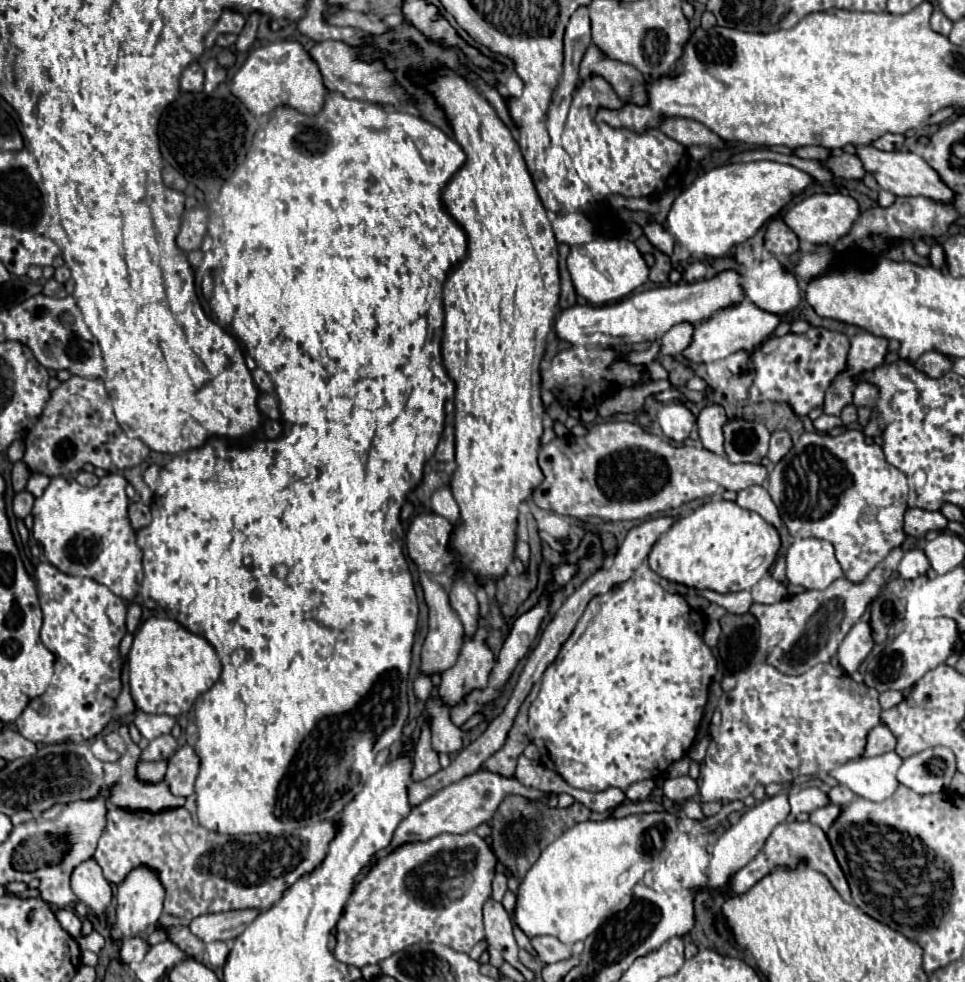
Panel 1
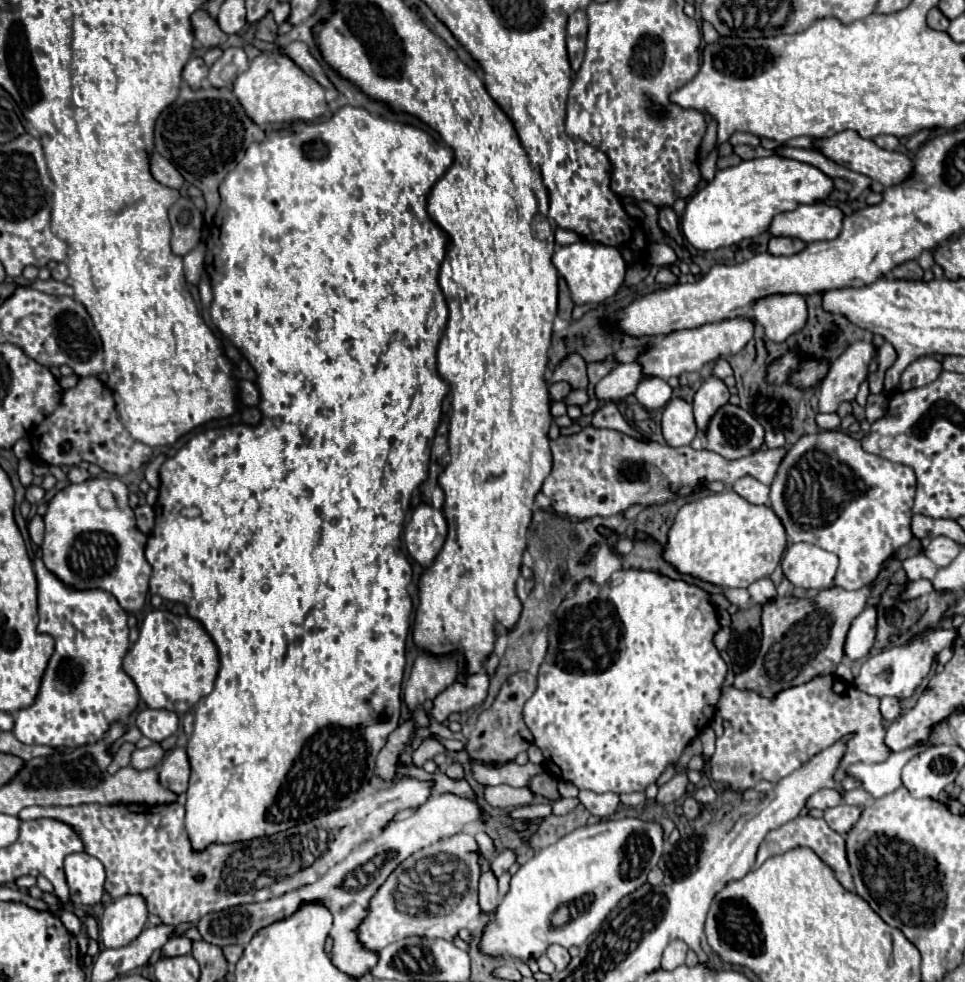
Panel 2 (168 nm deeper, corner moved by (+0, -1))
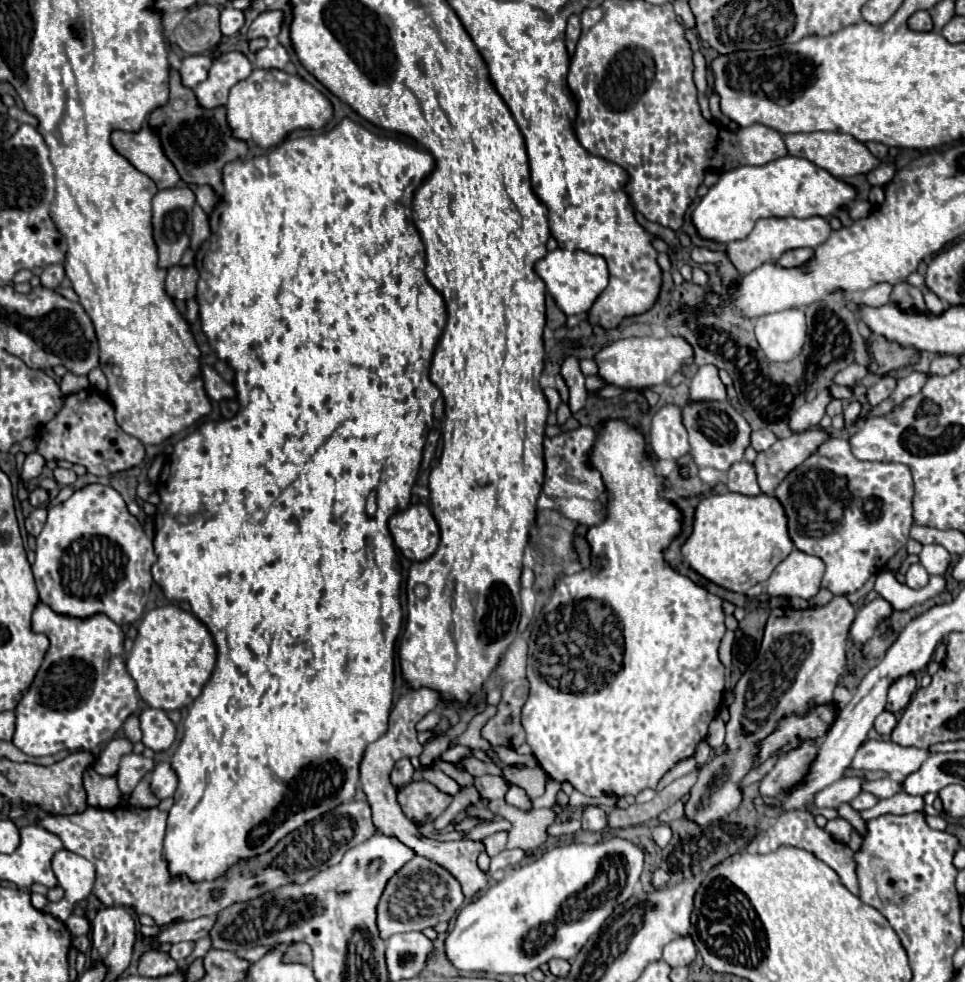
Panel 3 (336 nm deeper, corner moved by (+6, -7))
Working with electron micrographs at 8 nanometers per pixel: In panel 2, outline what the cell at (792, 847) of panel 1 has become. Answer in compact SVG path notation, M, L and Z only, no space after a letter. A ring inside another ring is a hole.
M800 815L800 817L796 817L796 819L788 821L788 823L784 823L782 827L770 831L770 833L766 835L766 839L762 841L760 849L758 849L758 857L756 857L754 867L760 867L768 857L786 853L786 851L790 851L790 849L794 849L794 847L812 847L814 853L816 853L824 863L828 863L828 865L834 869L838 881L840 881L848 891L854 891L854 881L852 881L852 875L850 875L850 865L846 863L846 839L844 839L842 835L838 835L836 831L832 831L824 819L816 819L816 817L812 817L812 815Z

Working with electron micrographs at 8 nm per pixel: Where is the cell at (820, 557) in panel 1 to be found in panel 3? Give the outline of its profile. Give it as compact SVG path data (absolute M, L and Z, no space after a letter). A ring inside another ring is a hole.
M794 549L770 575L766 591L774 597L802 597L810 599L818 593L824 575L824 561L820 557Z

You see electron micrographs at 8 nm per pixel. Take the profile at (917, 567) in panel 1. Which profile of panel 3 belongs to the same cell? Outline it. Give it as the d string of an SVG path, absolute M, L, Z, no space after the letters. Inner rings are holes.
M920 563L910 565L910 569L908 569L908 573L906 573L906 585L908 585L908 587L920 589L920 587L928 585L928 579L930 579L930 575L928 575L928 571L926 571Z

